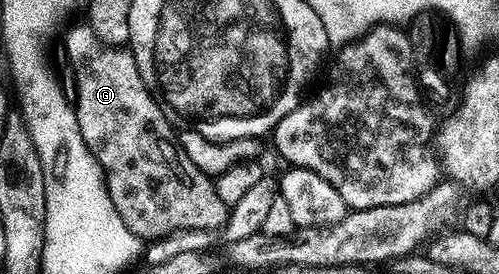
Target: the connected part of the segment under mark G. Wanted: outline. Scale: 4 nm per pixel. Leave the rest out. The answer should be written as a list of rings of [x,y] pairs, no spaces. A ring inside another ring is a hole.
[[[87,26],[71,28],[67,29],[69,32],[64,40],[64,48],[68,51],[68,60],[76,75],[74,107],[78,126],[82,130],[86,146],[104,169],[104,181],[108,187],[110,202],[114,202],[114,210],[118,210],[118,218],[122,218],[128,229],[145,242],[159,240],[171,232],[202,230],[215,233],[223,229],[228,220],[230,205],[218,198],[213,177],[198,170],[198,166],[194,166],[194,162],[186,158],[177,143],[177,129],[158,106],[146,82],[142,82],[131,51],[100,43]]]

